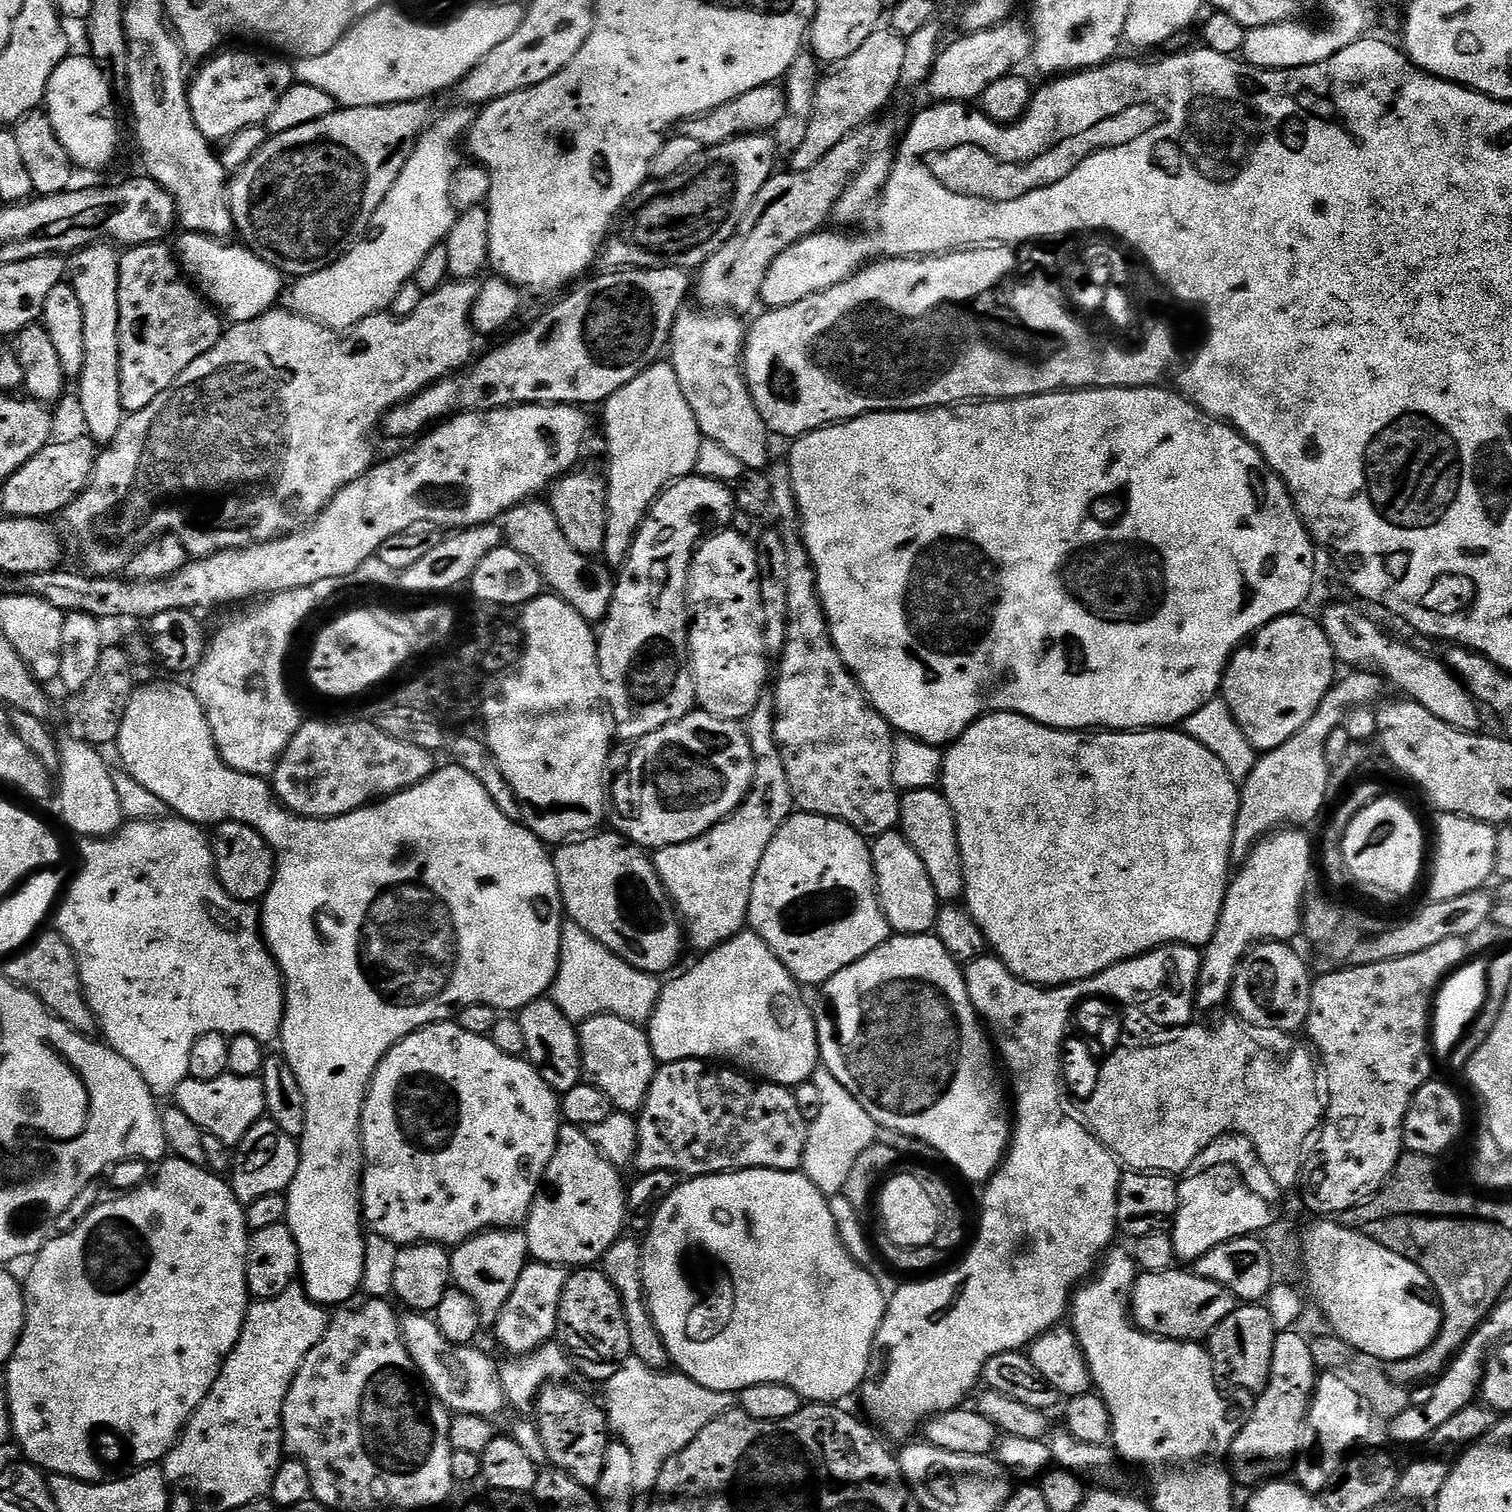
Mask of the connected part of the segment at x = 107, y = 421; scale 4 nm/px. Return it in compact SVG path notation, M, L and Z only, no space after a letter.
M94 242L89 248L71 253L67 261L67 279L74 294L78 294L78 303L82 305L82 330L86 349L78 377L80 416L88 427L85 428L87 435L100 446L111 444L114 434L118 434L118 430L124 424L126 415L120 381L120 257L121 253L111 243Z

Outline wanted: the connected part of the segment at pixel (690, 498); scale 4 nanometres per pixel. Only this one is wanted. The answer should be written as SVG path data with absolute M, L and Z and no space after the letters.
M693 474L668 485L652 503L648 517L642 522L630 554L615 577L614 598L610 602L608 617L598 625L596 641L600 673L604 679L606 708L619 739L621 736L629 742L641 740L646 734L654 734L654 730L662 730L662 726L670 722L678 722L697 707L688 651L688 582L692 570L692 554L709 530L727 529L731 525L728 523L731 522L732 515L737 515L737 512L736 498L729 485Z

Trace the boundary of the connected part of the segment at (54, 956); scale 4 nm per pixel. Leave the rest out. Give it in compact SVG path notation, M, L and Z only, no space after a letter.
M41 931L23 950L12 954L16 956L5 962L2 974L7 980L13 980L15 984L33 992L52 1015L66 1022L66 1026L70 1026L76 1032L95 1033L98 1028L96 1015L92 1013L84 997L80 968L76 964L74 950L59 932L43 932Z

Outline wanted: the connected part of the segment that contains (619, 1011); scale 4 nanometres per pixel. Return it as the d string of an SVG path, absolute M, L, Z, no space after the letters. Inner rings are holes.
M565 919L560 935L560 965L556 971L556 981L551 986L550 998L566 1018L573 1022L583 1022L592 1016L609 1012L631 1024L647 1025L654 1014L660 997L661 981L651 972L643 972L618 954L614 954L602 942L598 942L582 926Z

